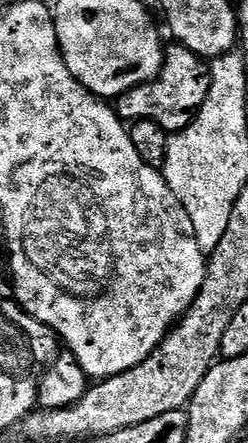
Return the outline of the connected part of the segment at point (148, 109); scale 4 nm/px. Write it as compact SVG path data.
M171 44L166 47L163 67L158 76L152 82L141 84L114 99L113 105L116 114L123 119L124 123L153 120L153 124L157 124L161 129L174 132L183 130L195 119L201 104L205 104L205 96L209 96L210 87L211 76L208 63L189 48Z

